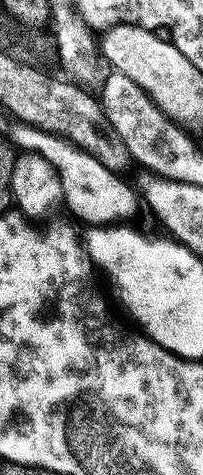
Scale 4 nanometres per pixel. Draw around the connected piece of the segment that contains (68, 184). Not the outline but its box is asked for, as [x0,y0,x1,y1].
[17,130,141,226]

